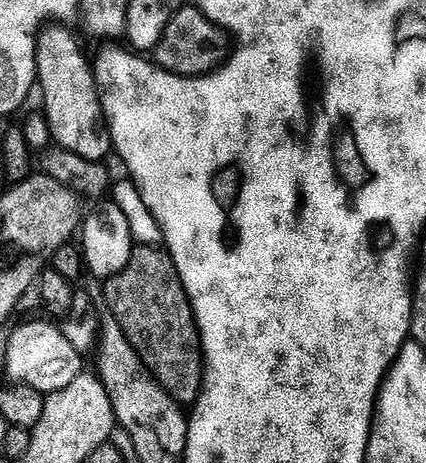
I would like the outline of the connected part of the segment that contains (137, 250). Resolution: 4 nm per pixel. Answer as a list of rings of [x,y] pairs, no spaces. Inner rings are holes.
[[[134,247],[127,266],[119,274],[104,281],[105,305],[119,322],[123,334],[133,349],[137,351],[145,369],[156,384],[174,398],[181,398],[185,392],[185,380],[191,387],[200,389],[203,384],[203,353],[201,351],[201,333],[197,331],[197,318],[187,298],[187,290],[175,270],[175,262],[164,247]]]

